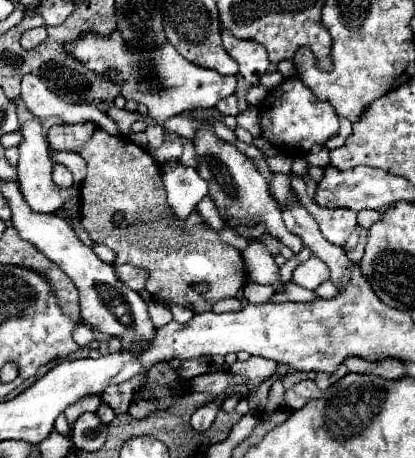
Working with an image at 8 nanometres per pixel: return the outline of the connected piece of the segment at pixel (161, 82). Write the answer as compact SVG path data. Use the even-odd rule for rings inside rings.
M116 29L110 35L100 33L82 33L78 39L64 43L64 51L86 65L88 71L108 77L112 83L122 87L122 97L144 103L150 111L154 123L146 127L148 145L160 147L164 141L164 121L192 107L214 107L220 99L232 95L236 91L234 75L220 75L212 69L198 67L184 59L170 43L164 43L150 53L138 53L132 45L122 39L122 33ZM146 85L146 91L140 89Z

